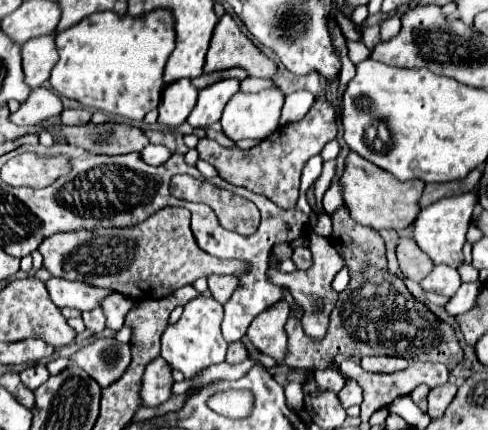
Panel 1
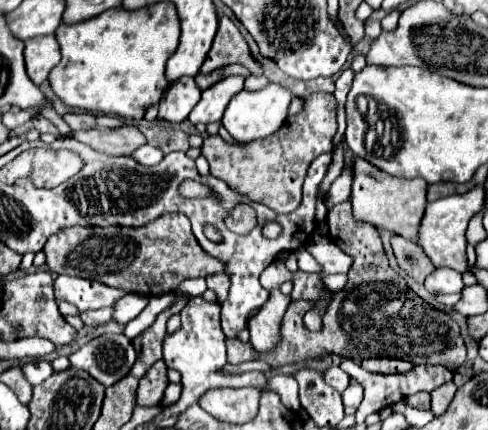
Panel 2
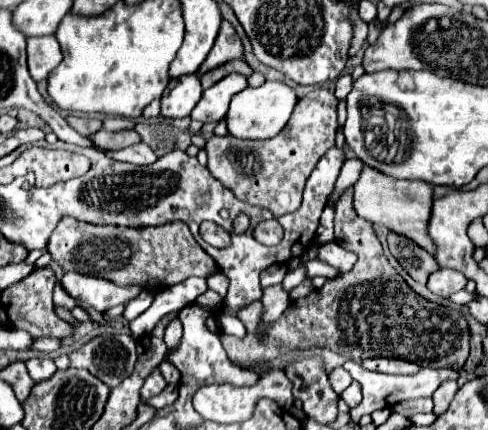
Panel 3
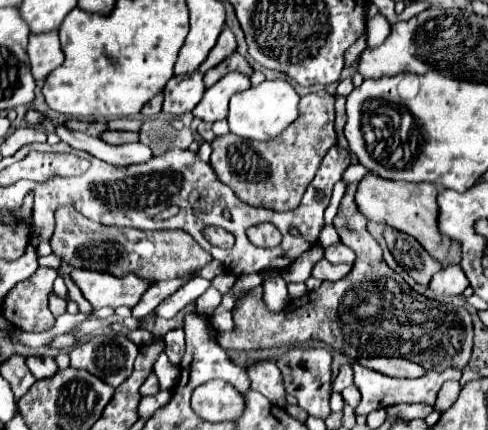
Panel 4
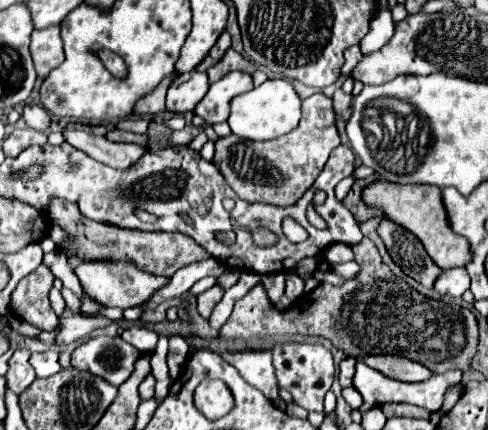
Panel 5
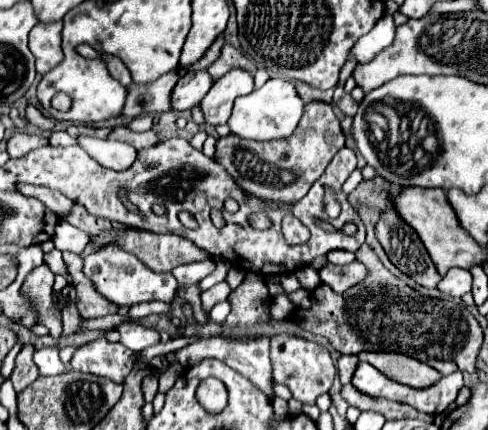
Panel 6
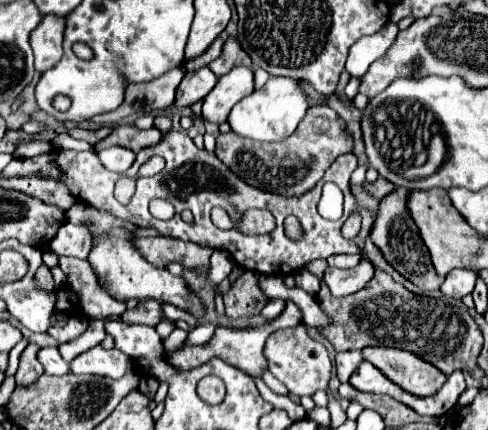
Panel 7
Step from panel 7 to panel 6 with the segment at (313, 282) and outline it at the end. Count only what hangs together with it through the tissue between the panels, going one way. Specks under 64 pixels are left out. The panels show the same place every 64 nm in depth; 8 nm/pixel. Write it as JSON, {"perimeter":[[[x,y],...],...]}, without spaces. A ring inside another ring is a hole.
{"perimeter":[[[312,266],[298,268],[294,274],[298,276],[302,288],[306,288],[306,290],[312,290],[312,288],[316,288],[316,286],[320,284],[320,276],[318,276],[318,272],[316,272]]]}

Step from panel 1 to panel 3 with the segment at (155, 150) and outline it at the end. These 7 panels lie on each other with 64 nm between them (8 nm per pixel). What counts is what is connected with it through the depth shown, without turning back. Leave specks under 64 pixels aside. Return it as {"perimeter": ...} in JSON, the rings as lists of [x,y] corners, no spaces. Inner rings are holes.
{"perimeter":[[[140,142],[140,144],[134,144],[132,148],[124,148],[120,152],[106,152],[106,156],[112,156],[114,160],[124,160],[124,162],[132,162],[132,164],[138,164],[138,166],[148,166],[148,164],[154,164],[156,162],[156,154],[154,150]]]}

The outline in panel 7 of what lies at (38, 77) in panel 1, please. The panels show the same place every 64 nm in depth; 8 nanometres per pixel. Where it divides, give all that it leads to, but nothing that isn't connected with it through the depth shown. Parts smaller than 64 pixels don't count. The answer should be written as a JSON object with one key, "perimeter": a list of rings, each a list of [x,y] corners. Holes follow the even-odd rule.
{"perimeter":[[[44,16],[38,28],[30,34],[30,46],[34,50],[34,66],[38,72],[46,72],[62,58],[62,34],[64,18]]]}

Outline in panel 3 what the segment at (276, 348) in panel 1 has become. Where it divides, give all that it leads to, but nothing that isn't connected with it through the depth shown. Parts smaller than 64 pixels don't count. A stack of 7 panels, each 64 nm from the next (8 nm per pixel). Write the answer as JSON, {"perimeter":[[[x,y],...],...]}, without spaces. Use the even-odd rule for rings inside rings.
{"perimeter":[[[270,286],[264,288],[264,296],[262,296],[262,306],[264,306],[264,316],[262,316],[262,324],[260,328],[268,328],[274,320],[278,320],[282,316],[282,312],[290,306],[290,296],[282,290],[282,286]]]}

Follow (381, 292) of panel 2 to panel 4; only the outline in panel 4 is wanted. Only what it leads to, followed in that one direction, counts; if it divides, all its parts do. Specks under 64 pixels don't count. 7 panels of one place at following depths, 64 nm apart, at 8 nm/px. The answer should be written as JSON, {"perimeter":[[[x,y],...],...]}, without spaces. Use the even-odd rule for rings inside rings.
{"perimeter":[[[348,184],[346,194],[340,202],[338,216],[334,218],[334,226],[338,234],[342,236],[342,242],[356,252],[356,262],[354,268],[338,282],[322,282],[318,290],[308,292],[308,296],[302,296],[298,300],[290,300],[288,308],[284,312],[272,314],[262,302],[262,286],[254,288],[252,296],[242,298],[236,302],[232,316],[236,322],[234,332],[218,334],[218,342],[224,350],[264,350],[264,348],[282,348],[282,346],[292,346],[294,342],[310,342],[310,340],[320,340],[332,346],[334,350],[342,352],[350,360],[362,360],[362,358],[374,358],[374,356],[398,356],[412,360],[420,364],[426,370],[436,370],[442,372],[446,368],[464,368],[470,360],[472,352],[472,320],[466,308],[456,306],[456,304],[442,304],[436,300],[430,300],[418,292],[414,292],[406,280],[396,274],[382,258],[382,248],[374,240],[374,236],[366,230],[366,218],[358,212],[354,204],[354,192],[356,184]]]}

